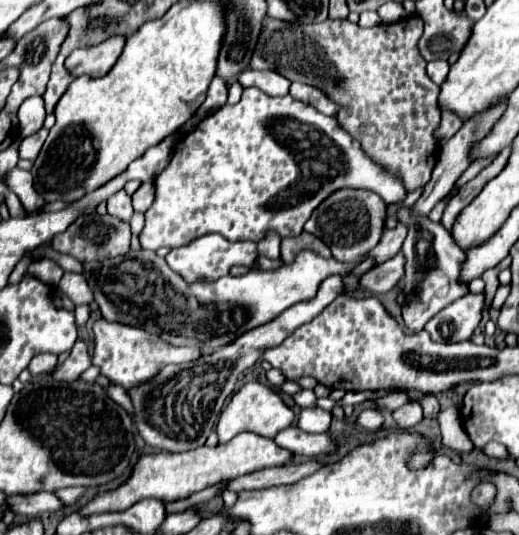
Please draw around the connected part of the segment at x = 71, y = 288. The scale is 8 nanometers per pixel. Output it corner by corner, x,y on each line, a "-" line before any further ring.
67,271
61,281
59,281
59,289
75,303
75,305
83,305
83,303
91,303
93,295
91,289
85,281
85,277
81,273
71,273

